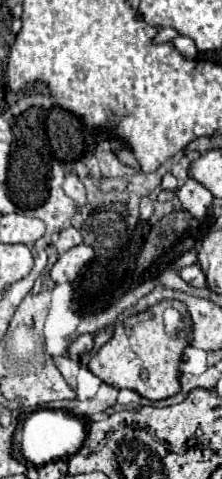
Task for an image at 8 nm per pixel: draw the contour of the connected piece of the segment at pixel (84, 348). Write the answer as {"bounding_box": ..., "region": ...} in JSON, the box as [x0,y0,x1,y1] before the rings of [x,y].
{"bounding_box":[68,335,92,357],"region":[[[80,335],[80,337],[76,337],[70,343],[70,347],[68,347],[70,357],[80,357],[82,353],[88,353],[88,351],[92,351],[92,335]]]}

